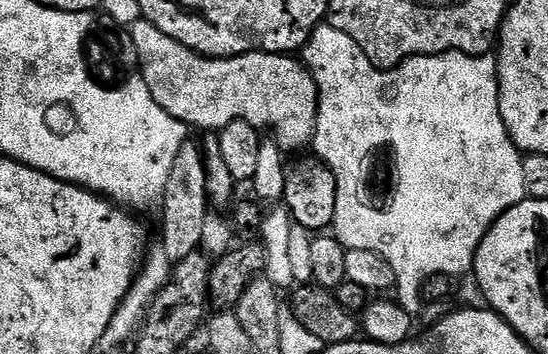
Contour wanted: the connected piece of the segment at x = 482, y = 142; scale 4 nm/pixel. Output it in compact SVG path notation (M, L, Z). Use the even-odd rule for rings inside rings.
M322 23L309 34L309 42L303 50L303 64L312 73L317 84L317 134L313 136L311 149L316 156L331 167L337 184L337 210L331 226L332 236L336 237L340 245L346 250L362 249L363 251L375 251L387 263L391 263L391 271L395 271L397 283L395 286L395 301L400 306L407 307L409 313L419 313L423 300L421 289L425 281L431 276L440 273L456 275L456 273L468 274L473 267L473 260L477 254L477 248L482 239L487 235L489 228L498 221L503 214L519 202L526 200L525 166L523 154L516 143L510 139L507 127L503 123L503 115L499 111L499 83L497 82L496 56L468 57L465 53L436 53L430 57L408 57L401 65L394 69L377 69L363 55L359 43L351 39L351 35L343 35L333 25ZM401 144L402 151L397 150Z

